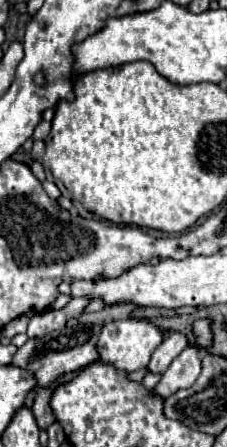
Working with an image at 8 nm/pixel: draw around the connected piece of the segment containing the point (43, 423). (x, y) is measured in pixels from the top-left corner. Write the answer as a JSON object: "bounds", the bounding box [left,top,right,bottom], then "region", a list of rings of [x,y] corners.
{"bounds":[33,370,81,430],"region":[[[73,370],[73,372],[69,372],[69,374],[63,374],[63,376],[57,378],[57,382],[53,382],[51,386],[37,390],[37,398],[33,400],[33,414],[35,414],[35,420],[37,420],[37,424],[39,424],[41,430],[49,428],[49,426],[55,422],[53,410],[51,410],[51,406],[49,406],[49,398],[53,396],[53,390],[55,390],[57,386],[61,386],[61,382],[69,382],[69,378],[75,378],[79,372],[81,372],[81,370]]]}

